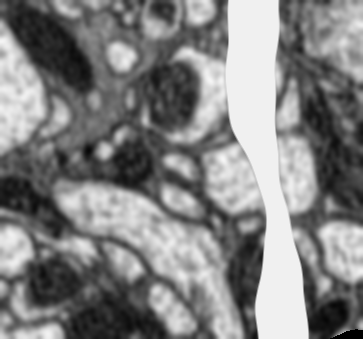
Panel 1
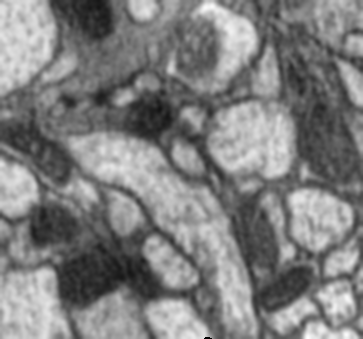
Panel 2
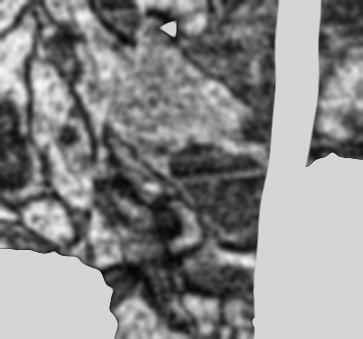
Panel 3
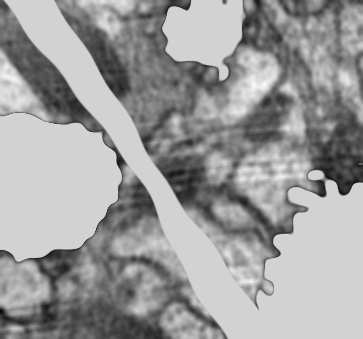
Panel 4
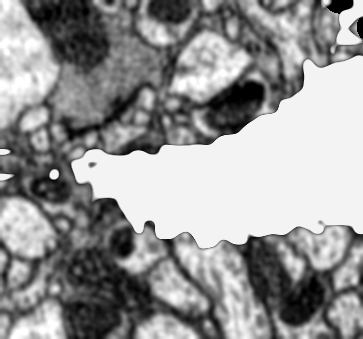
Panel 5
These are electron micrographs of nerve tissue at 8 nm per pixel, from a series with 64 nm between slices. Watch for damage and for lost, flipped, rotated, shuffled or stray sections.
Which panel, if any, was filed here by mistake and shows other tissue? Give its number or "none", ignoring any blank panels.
3

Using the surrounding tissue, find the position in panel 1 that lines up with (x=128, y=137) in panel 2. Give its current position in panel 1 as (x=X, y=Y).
(x=113, y=190)

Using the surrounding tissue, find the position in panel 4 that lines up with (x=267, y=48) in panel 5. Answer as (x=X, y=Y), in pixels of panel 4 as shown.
(x=295, y=58)

